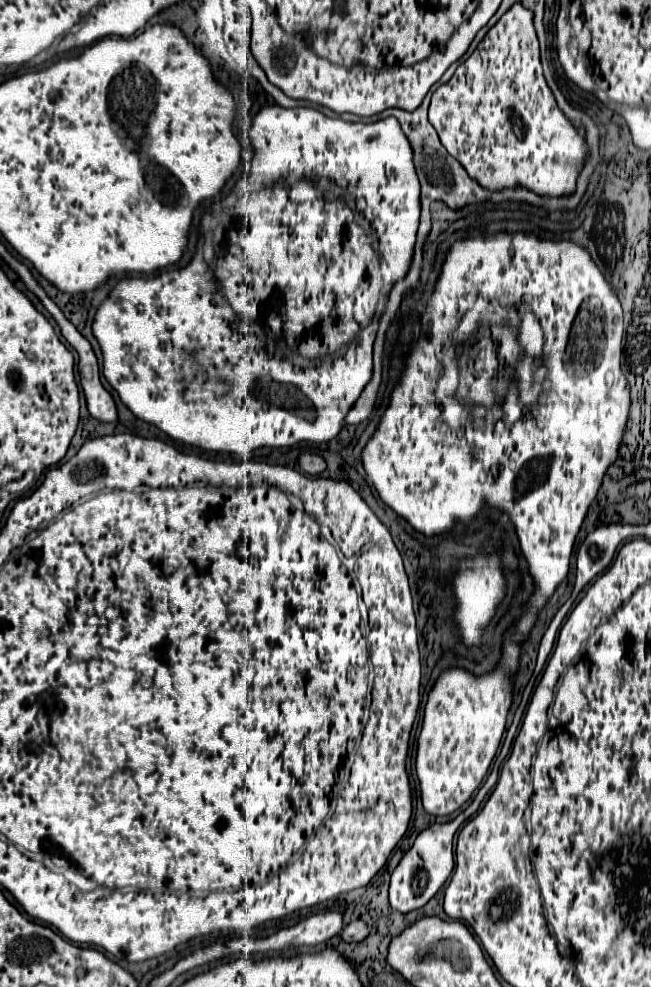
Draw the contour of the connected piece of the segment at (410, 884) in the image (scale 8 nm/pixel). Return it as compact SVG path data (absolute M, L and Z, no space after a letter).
M486 787L478 789L477 795L470 804L468 809L462 811L462 815L458 815L452 821L446 823L434 823L432 827L424 829L422 833L418 833L414 845L404 853L404 857L400 859L398 867L394 869L392 877L390 877L390 907L394 911L400 913L408 913L414 909L424 907L434 895L436 891L444 885L444 881L450 877L452 867L454 867L454 833L458 831L458 827L475 815L480 809L481 803L488 793Z

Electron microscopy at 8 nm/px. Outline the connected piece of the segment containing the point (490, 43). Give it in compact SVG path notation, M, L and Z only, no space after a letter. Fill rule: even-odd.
M518 3L512 5L486 33L476 51L464 61L464 65L456 69L452 79L434 91L428 117L436 127L446 151L464 165L472 179L478 179L478 183L492 191L524 185L538 195L560 197L572 193L576 187L576 177L586 155L582 131L574 129L558 109L554 95L542 75L532 15Z

